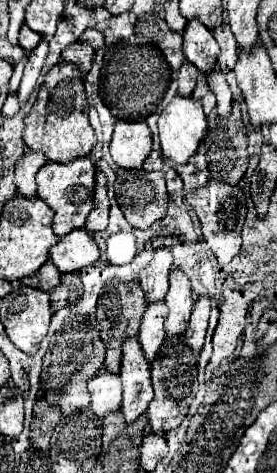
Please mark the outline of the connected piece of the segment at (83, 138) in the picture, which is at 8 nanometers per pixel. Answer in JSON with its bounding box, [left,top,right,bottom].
[23,61,97,163]

